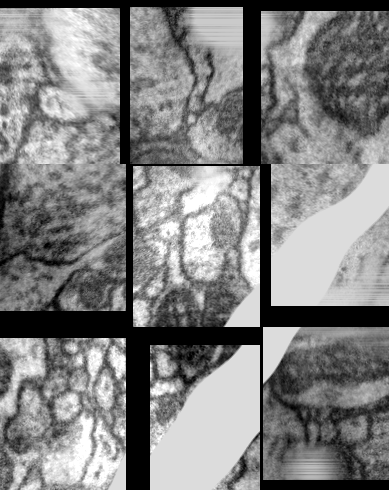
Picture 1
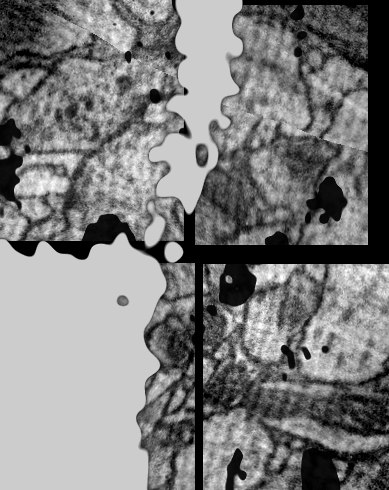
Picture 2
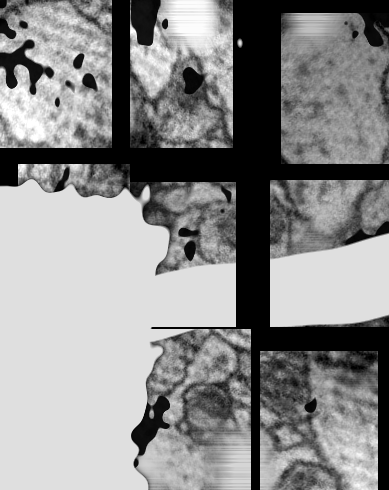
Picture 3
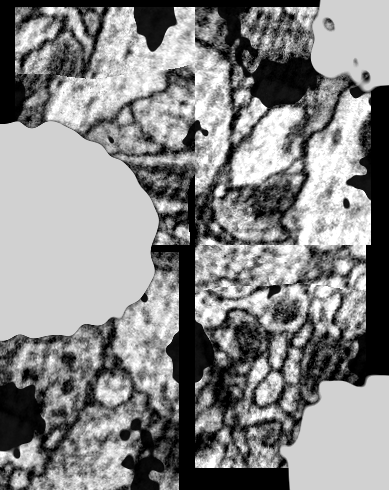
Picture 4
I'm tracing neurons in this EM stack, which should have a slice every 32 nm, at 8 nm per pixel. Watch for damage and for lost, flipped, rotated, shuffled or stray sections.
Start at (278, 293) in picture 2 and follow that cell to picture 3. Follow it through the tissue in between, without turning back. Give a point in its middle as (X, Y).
(226, 241)

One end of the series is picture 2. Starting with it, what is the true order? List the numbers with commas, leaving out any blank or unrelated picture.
2, 1, 4, 3

